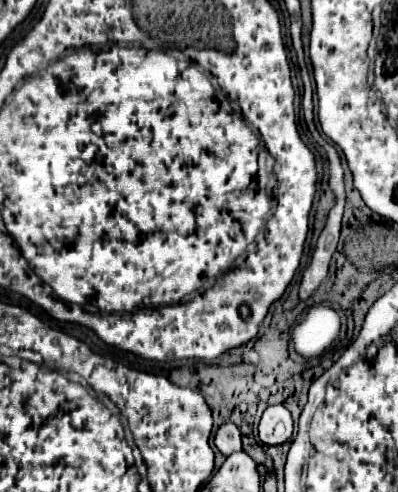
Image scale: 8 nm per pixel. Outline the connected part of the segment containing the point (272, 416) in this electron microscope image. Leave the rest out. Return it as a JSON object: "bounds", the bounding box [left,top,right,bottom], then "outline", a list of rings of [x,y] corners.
{"bounds":[258,404,292,446],"outline":[[[282,404],[268,406],[262,414],[258,430],[260,430],[260,440],[264,444],[268,446],[284,444],[292,436],[292,416]]]}

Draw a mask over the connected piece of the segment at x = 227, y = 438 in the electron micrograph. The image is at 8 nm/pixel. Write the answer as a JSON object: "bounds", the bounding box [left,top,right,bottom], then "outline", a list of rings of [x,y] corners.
{"bounds":[214,422,242,456],"outline":[[[228,422],[224,426],[220,426],[220,430],[216,432],[214,436],[214,444],[216,448],[224,454],[224,456],[230,456],[234,452],[240,452],[242,450],[242,440],[240,440],[240,430],[236,424]]]}

